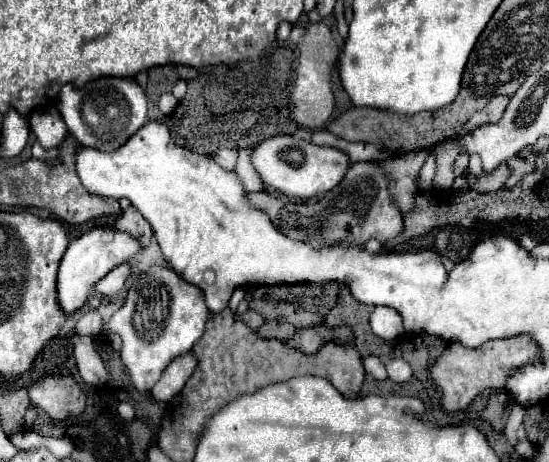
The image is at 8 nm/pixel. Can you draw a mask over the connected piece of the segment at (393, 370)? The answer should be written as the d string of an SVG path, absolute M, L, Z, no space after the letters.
M392 359L386 363L388 379L394 383L406 383L412 377L412 369L404 359Z

